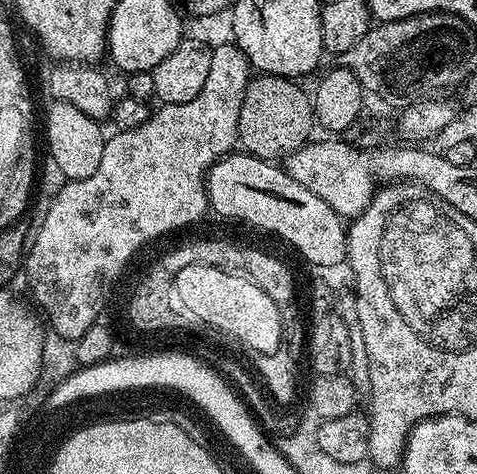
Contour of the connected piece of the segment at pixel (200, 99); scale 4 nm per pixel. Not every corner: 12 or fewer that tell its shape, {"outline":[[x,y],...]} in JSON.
{"outline":[[213,48],[191,102],[114,131],[66,182],[23,261],[76,342],[105,283],[209,208],[251,79]]}

